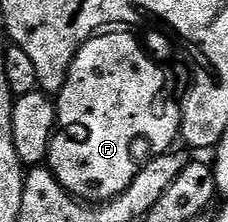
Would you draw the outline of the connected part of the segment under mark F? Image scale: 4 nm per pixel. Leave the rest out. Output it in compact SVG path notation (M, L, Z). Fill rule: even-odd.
M103 31L98 35L91 37L79 50L73 59L73 63L69 67L69 75L63 90L57 94L57 108L59 110L59 124L55 131L55 138L51 141L51 150L47 156L46 164L56 179L61 183L63 189L68 189L74 197L80 201L88 203L98 203L108 201L117 195L121 195L121 191L125 191L129 187L129 183L133 183L133 179L139 172L147 166L147 164L155 157L159 157L162 153L168 152L172 148L171 145L181 133L183 123L183 110L181 101L174 97L167 90L167 77L164 66L158 61L151 61L148 57L144 57L137 47L136 40L131 39L131 31Z

